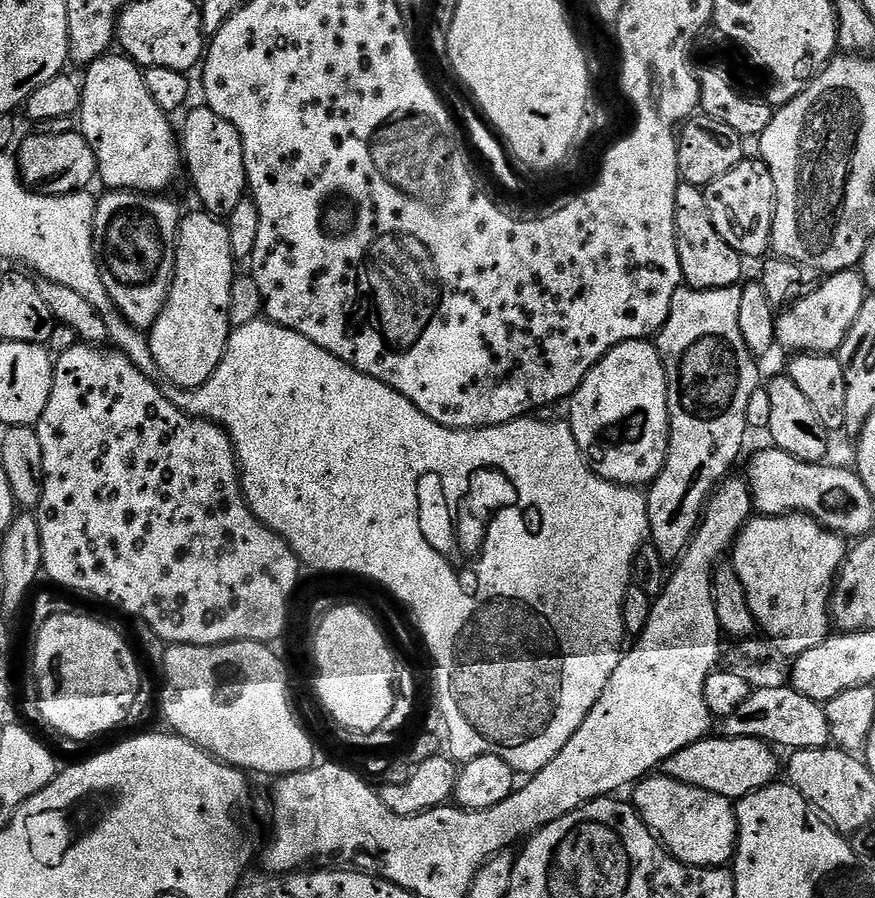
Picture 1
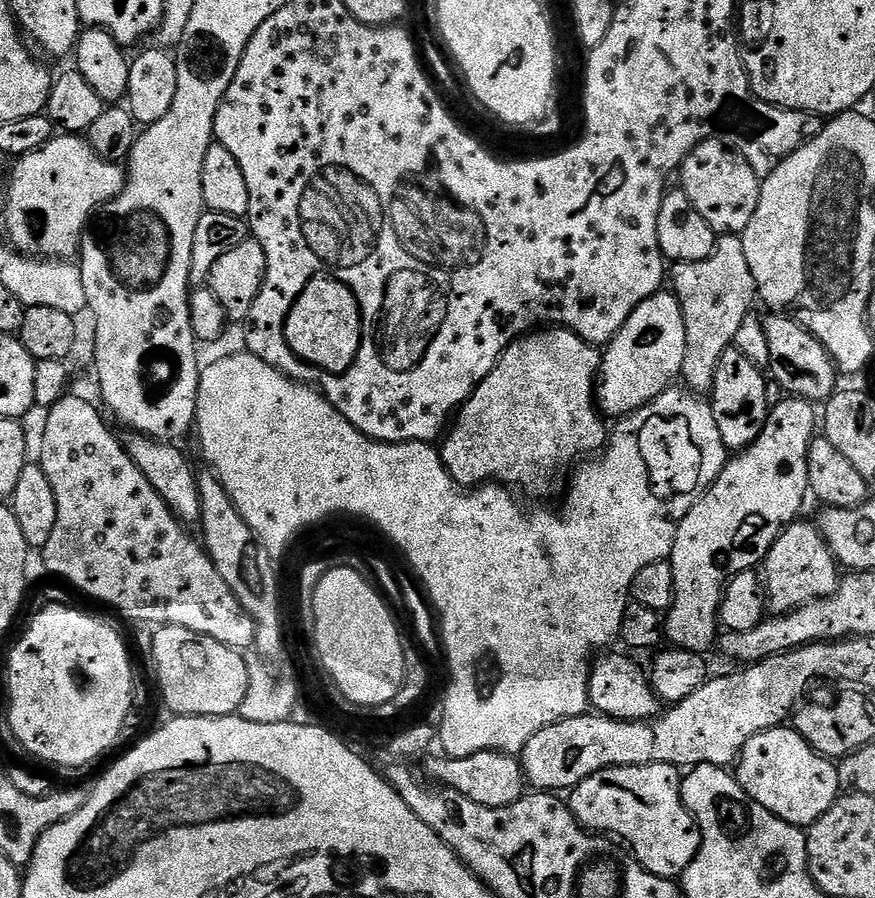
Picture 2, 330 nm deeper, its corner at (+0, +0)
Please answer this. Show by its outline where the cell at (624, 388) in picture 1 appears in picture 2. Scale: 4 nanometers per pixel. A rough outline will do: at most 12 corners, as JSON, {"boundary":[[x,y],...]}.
{"boundary":[[655,292],[602,352],[595,401],[623,418],[673,387],[682,306]]}

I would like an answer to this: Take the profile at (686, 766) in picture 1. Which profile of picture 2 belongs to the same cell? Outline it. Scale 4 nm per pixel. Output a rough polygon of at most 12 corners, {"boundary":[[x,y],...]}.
{"boundary":[[792,726],[754,734],[734,775],[805,830],[842,795],[839,767]]}

